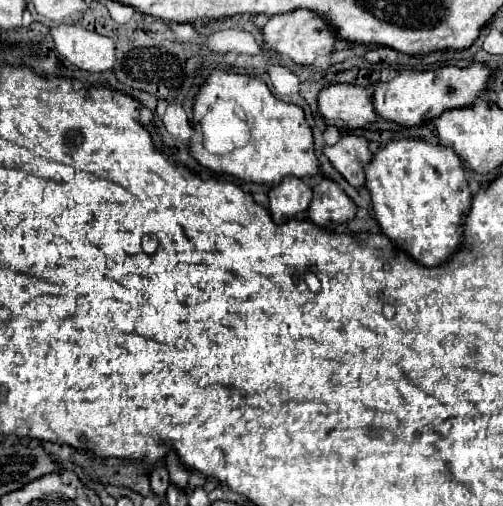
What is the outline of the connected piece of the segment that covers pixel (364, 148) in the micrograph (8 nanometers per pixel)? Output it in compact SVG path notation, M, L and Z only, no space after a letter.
M342 136L334 146L322 148L324 156L332 166L352 184L354 188L364 186L364 166L372 160L368 140L362 136Z

